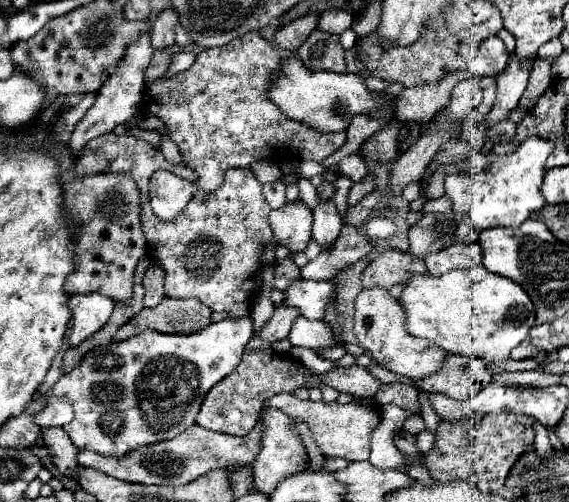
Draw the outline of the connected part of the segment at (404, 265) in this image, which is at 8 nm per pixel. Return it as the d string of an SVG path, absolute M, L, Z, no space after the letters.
M386 250L380 252L380 256L364 270L362 284L364 288L384 288L386 292L394 294L396 300L400 300L402 284L406 286L406 282L416 274L428 274L424 260L414 260L414 256L410 256L408 252Z

